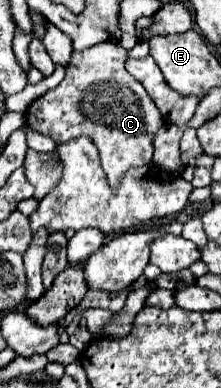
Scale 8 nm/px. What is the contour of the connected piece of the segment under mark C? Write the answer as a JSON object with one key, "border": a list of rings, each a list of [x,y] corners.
{"border":[[[115,41],[75,51],[65,79],[55,89],[35,99],[25,113],[25,121],[31,129],[57,143],[67,143],[81,135],[93,139],[109,187],[117,187],[127,169],[151,163],[153,137],[159,127],[163,127],[161,113],[149,99],[145,87],[127,73],[125,59],[125,49]]]}

